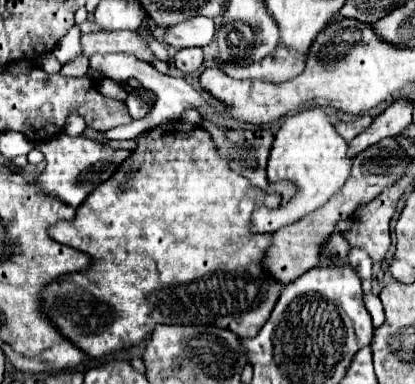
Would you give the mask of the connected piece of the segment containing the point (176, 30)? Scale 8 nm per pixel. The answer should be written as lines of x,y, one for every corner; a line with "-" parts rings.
199,16
185,20
173,28
167,28
167,44
175,48
189,48
189,46
207,46
213,40
215,34
215,22

